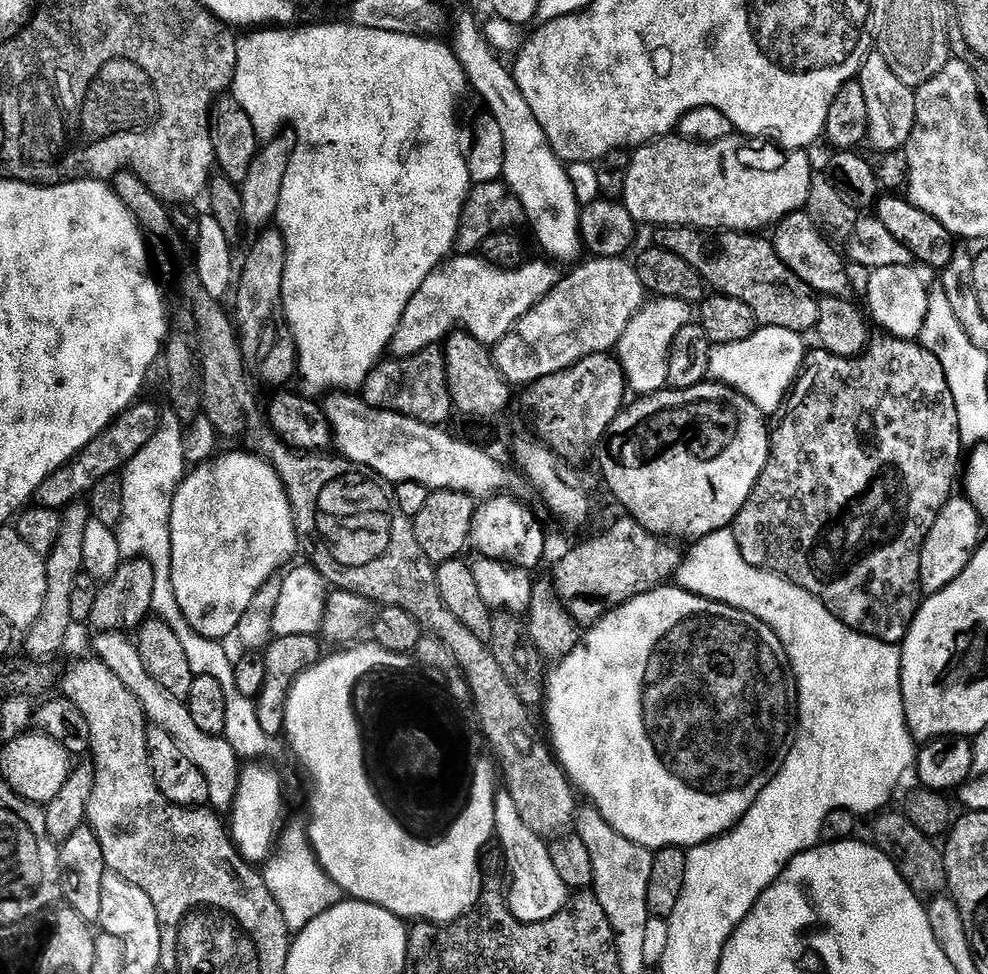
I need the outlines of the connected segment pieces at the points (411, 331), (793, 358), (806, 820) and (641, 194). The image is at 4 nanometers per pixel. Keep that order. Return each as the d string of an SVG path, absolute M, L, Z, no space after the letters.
M479 255L456 256L445 259L439 268L435 268L422 282L422 286L410 298L398 326L394 330L392 340L388 343L388 352L396 355L396 358L408 358L404 356L416 356L423 348L428 348L431 344L439 345L446 336L447 324L459 326L463 331L472 335L479 344L483 346L495 346L499 344L503 336L515 328L519 320L531 310L538 301L562 278L561 273L556 273L549 261L536 260L533 264L529 262L521 263L519 268L495 268L492 264L480 259Z
M759 327L740 342L713 345L706 356L707 375L739 393L759 413L777 413L805 363L806 347L801 339L799 333L789 328Z
M731 531L712 532L708 536L701 536L699 540L691 545L691 548L692 553L685 560L683 557L682 563L675 573L675 583L687 592L700 596L703 600L715 600L718 604L728 605L729 609L736 611L737 608L738 611L745 612L746 615L753 616L756 620L761 620L780 639L780 644L784 647L785 652L783 652L783 655L786 660L786 655L788 655L788 660L792 663L792 672L796 675L794 700L795 703L796 700L800 703L800 729L796 732L796 741L793 742L792 749L789 750L788 757L785 758L784 765L780 768L780 773L757 794L756 800L754 796L754 799L749 803L748 813L734 827L729 828L723 836L718 836L714 840L707 840L705 844L698 844L695 848L687 849L685 876L760 876L760 885L767 888L794 857L806 850L815 848L817 844L821 843L820 831L824 828L824 819L831 812L836 812L841 808L844 812L857 812L860 816L869 815L868 817L879 813L885 807L883 804L887 802L892 787L903 778L904 771L907 768L909 771L913 767L918 748L908 730L908 725L904 722L904 703L900 697L900 648L895 644L886 644L884 641L876 639L875 636L863 636L856 629L848 628L821 600L814 598L814 594L802 590L802 586L794 586L794 582L790 582L784 576L779 576L777 572L769 572L767 568L750 566L742 558L742 554L736 545L736 538Z
M743 134L727 136L714 144L657 138L631 153L632 161L624 176L622 203L632 219L641 225L756 234L764 230L760 228L779 225L784 217L801 211L807 205L814 175L808 155L804 150L785 150L767 139L749 138Z

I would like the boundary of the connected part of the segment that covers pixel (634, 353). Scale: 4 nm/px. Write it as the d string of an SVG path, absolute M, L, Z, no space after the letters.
M654 300L645 303L627 323L616 347L616 359L624 374L629 391L635 395L652 395L667 387L668 357L672 344L682 328L669 314L677 312L679 305L674 302Z

